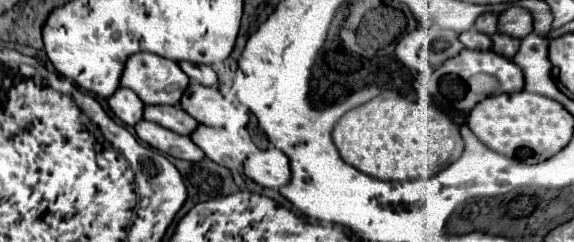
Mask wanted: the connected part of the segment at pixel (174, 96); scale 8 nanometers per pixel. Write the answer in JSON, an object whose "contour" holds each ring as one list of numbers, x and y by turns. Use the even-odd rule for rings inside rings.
{"contour":[[133,54,127,60,127,66,123,70,121,86,133,90,147,106,159,106,159,104,179,106,179,102,189,86,189,78,179,68,177,62,171,62,167,58,159,58,157,54]]}

